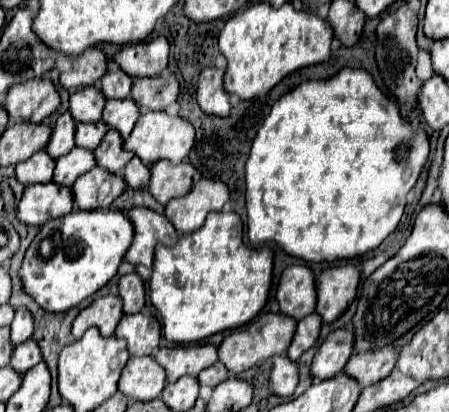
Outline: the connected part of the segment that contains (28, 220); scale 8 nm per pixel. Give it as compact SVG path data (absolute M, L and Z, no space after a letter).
M53 182L27 186L23 198L17 202L17 220L25 226L43 226L51 218L61 218L73 210L73 192L67 186L57 186Z

